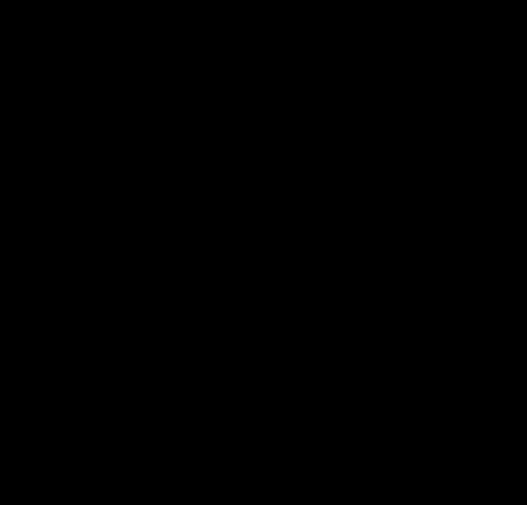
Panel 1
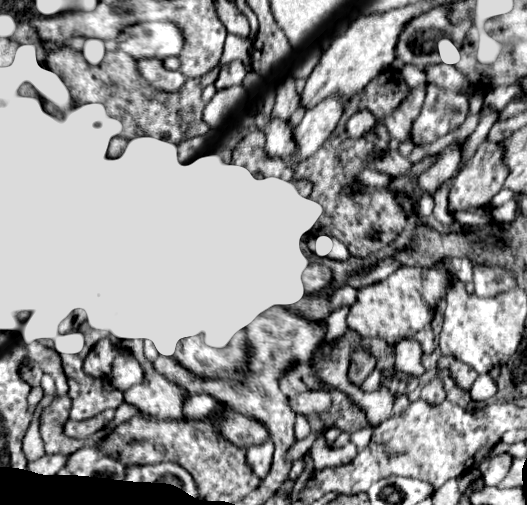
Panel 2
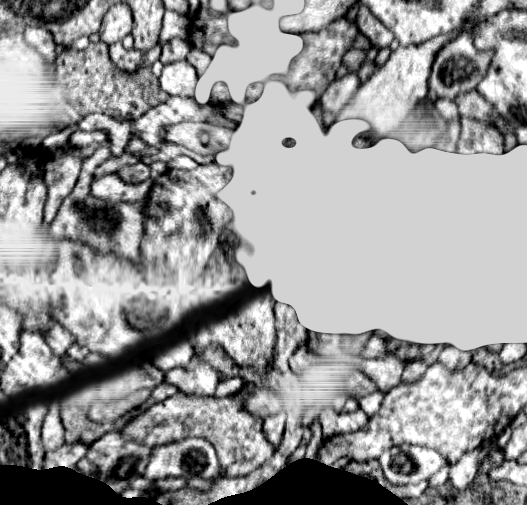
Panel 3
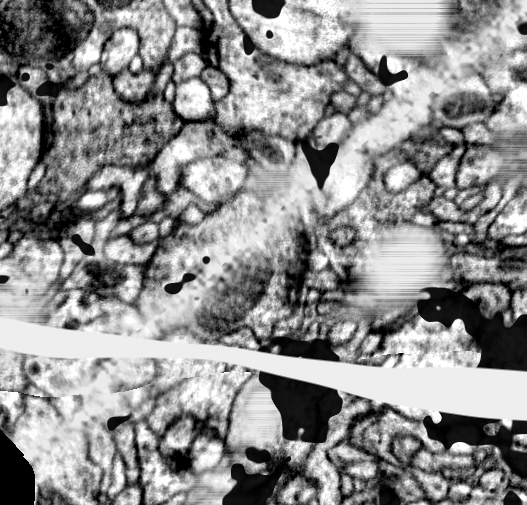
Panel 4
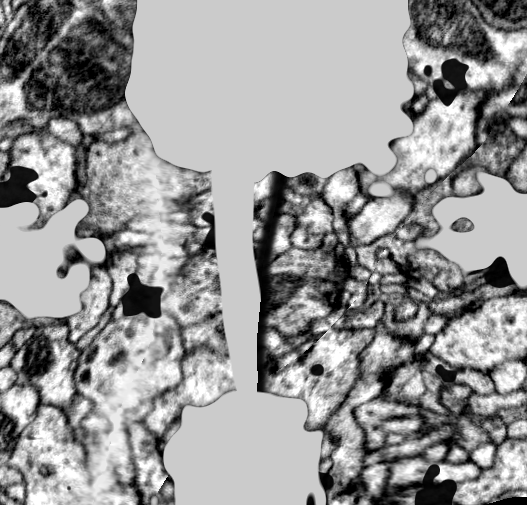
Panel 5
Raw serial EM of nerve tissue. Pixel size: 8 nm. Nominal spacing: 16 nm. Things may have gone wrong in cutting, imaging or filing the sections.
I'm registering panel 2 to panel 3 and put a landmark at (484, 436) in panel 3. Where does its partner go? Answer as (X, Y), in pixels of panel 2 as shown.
(465, 463)

